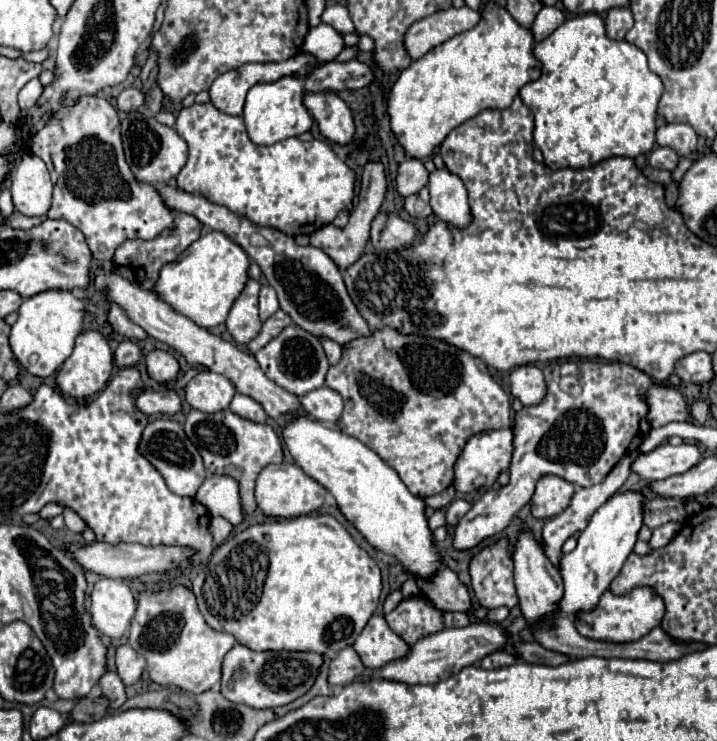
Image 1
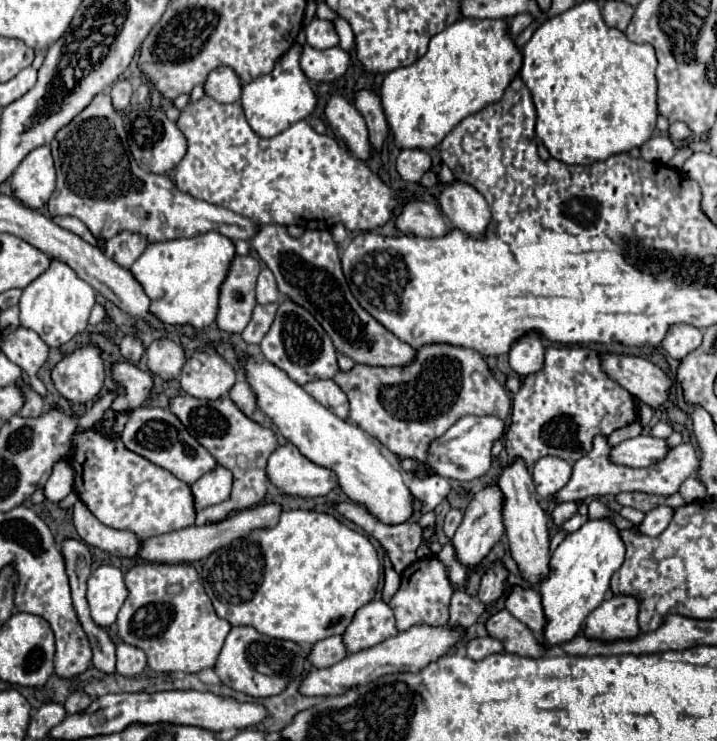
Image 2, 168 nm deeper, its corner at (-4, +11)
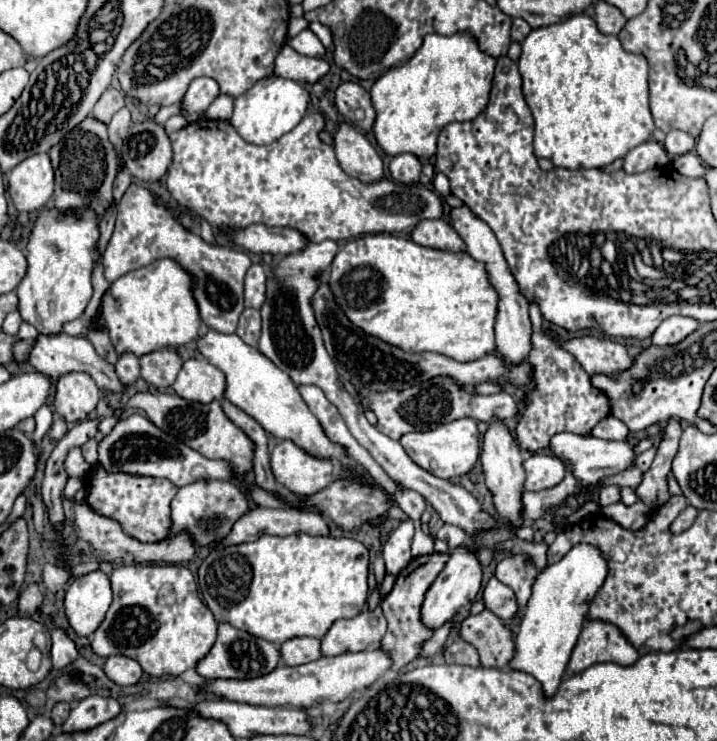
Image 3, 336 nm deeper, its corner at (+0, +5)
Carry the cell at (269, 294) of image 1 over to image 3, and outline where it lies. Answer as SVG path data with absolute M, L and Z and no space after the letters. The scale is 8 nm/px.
M251 265L245 277L245 307L261 309L265 303L265 291L267 291L267 277L265 269L261 265Z

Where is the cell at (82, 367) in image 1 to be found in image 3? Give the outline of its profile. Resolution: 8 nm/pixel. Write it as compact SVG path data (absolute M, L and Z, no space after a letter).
M69 373L57 379L55 387L55 411L67 421L85 421L91 411L95 411L101 399L99 387L93 383L91 375Z

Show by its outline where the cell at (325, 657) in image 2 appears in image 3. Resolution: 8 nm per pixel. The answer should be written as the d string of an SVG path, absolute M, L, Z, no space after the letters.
M299 637L285 641L281 645L281 661L285 665L301 665L301 663L311 663L321 659L321 639L315 637Z

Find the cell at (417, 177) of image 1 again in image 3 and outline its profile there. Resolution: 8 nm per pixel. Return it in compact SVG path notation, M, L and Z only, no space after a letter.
M403 153L403 155L397 155L397 157L391 159L389 171L391 171L391 177L397 183L413 185L413 183L419 183L421 161L415 155L411 155L411 153Z

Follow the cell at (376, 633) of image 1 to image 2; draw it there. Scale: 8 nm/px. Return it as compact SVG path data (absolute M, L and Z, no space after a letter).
M371 601L369 605L357 609L343 633L343 643L349 653L355 653L393 635L397 635L397 627L391 607L385 601Z

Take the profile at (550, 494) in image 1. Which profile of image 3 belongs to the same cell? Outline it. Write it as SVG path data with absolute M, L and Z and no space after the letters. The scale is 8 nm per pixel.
M535 453L531 455L525 463L525 489L527 491L541 491L541 489L549 489L555 487L557 483L561 483L561 479L567 473L565 463L561 463L561 459L553 457L553 455L543 455L543 453Z

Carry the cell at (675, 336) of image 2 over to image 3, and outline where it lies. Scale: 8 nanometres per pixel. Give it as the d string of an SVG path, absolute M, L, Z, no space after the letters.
M669 317L665 319L657 331L653 333L651 343L657 347L665 347L665 345L673 345L673 343L681 343L681 339L685 339L687 335L691 335L697 329L697 321L691 317Z

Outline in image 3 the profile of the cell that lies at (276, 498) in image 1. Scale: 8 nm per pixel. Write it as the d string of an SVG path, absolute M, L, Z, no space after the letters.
M281 441L271 451L271 471L277 483L295 495L309 497L333 481L333 463L315 459L291 441Z

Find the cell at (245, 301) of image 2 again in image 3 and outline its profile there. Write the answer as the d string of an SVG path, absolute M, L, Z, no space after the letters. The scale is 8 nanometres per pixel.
M131 185L117 209L117 223L113 237L103 255L103 267L107 281L115 281L127 271L139 269L143 265L153 263L159 257L171 257L181 267L185 267L193 275L195 299L199 305L199 315L203 323L225 335L235 333L239 315L245 309L243 297L243 279L247 269L251 267L251 259L245 251L235 251L221 245L207 245L199 235L183 229L171 211L153 203L153 195L149 189L141 185Z

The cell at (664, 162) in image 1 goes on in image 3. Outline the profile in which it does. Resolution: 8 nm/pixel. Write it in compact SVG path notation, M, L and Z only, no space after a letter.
M645 141L625 155L623 169L627 173L641 173L647 169L669 167L669 165L671 165L671 157L663 149L663 145L657 141Z

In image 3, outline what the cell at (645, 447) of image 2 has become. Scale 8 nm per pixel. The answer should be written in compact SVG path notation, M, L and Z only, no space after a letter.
M557 433L551 439L551 451L563 463L567 463L567 467L571 465L573 475L583 485L593 485L603 477L613 477L617 473L623 473L623 471L631 469L635 465L635 459L637 459L633 445L629 445L627 441L603 441L603 439L597 439L593 435L583 437L583 435L573 435L573 433Z

